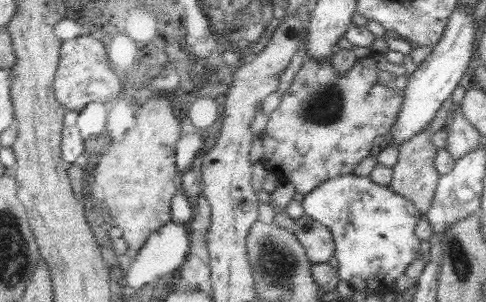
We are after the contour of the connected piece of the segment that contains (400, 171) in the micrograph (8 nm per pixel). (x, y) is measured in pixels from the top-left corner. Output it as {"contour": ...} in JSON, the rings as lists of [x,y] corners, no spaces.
{"contour":[[[430,127],[424,128],[420,134],[412,136],[409,141],[400,144],[398,163],[392,168],[393,175],[389,187],[407,198],[421,213],[427,213],[434,194],[436,194],[438,180],[441,175],[434,169],[433,160],[437,147],[433,145]]]}

